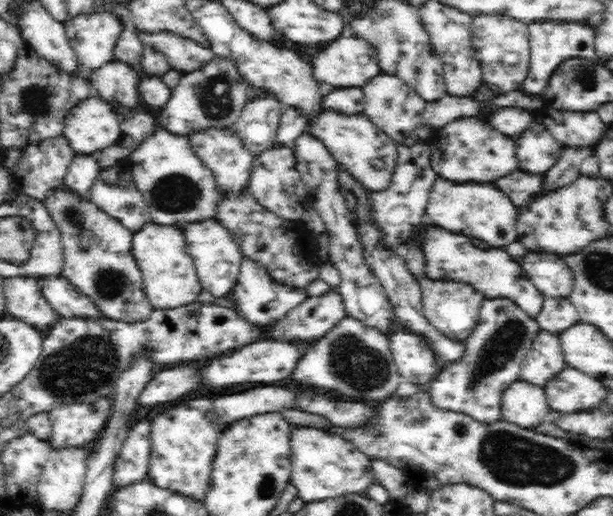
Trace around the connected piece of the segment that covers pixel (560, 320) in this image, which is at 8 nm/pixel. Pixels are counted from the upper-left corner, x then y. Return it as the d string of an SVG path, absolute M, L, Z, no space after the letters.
M545 297L536 320L540 325L540 331L553 334L561 334L571 326L581 323L579 313L567 297Z

